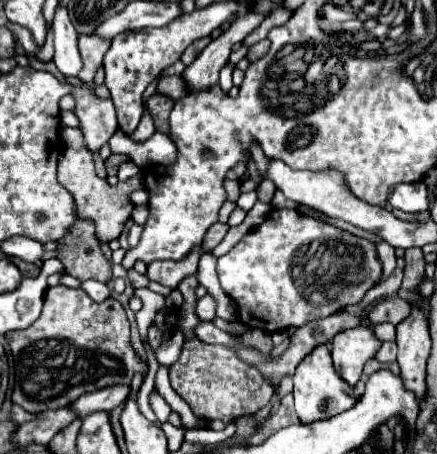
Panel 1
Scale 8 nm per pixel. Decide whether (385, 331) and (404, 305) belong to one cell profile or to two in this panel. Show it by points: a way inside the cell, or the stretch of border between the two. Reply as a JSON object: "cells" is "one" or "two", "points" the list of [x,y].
{"cells":"two","points":[[371,325],[376,326],[376,324],[383,324],[384,322],[389,322],[390,324],[393,324],[395,327]]}

